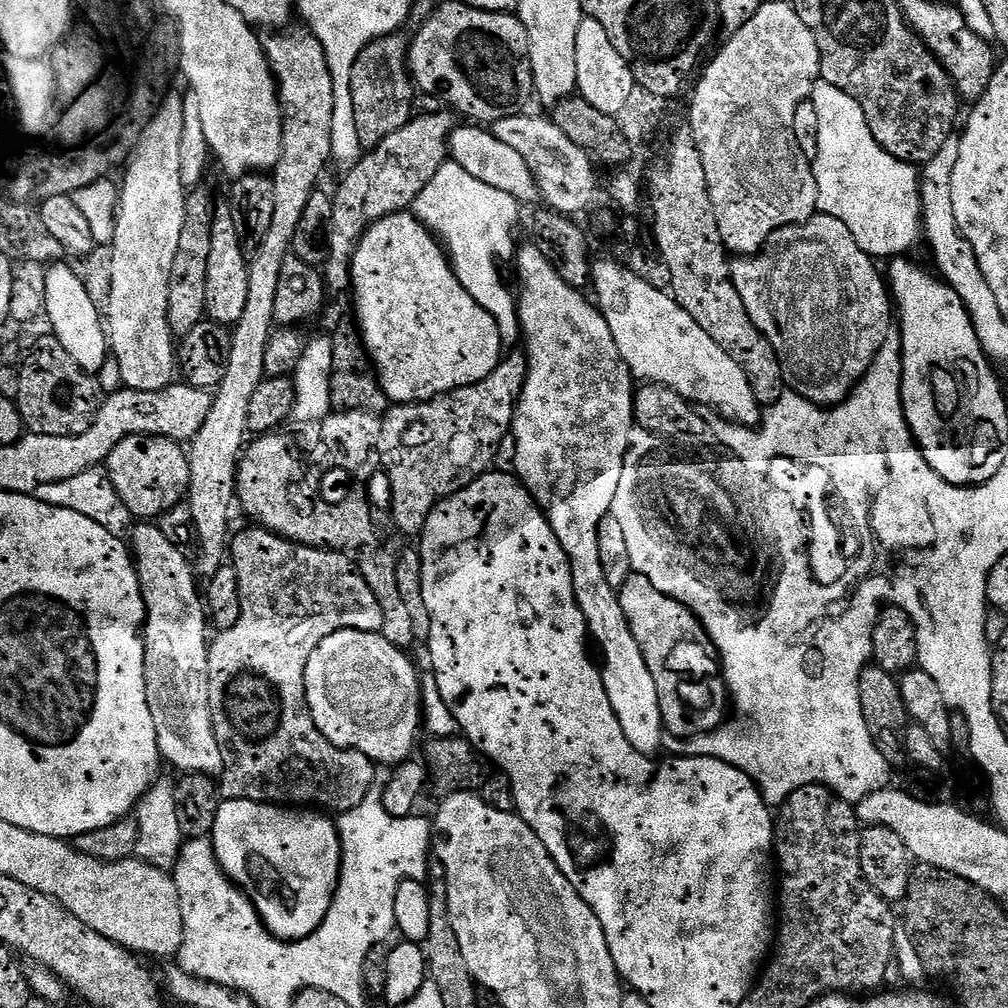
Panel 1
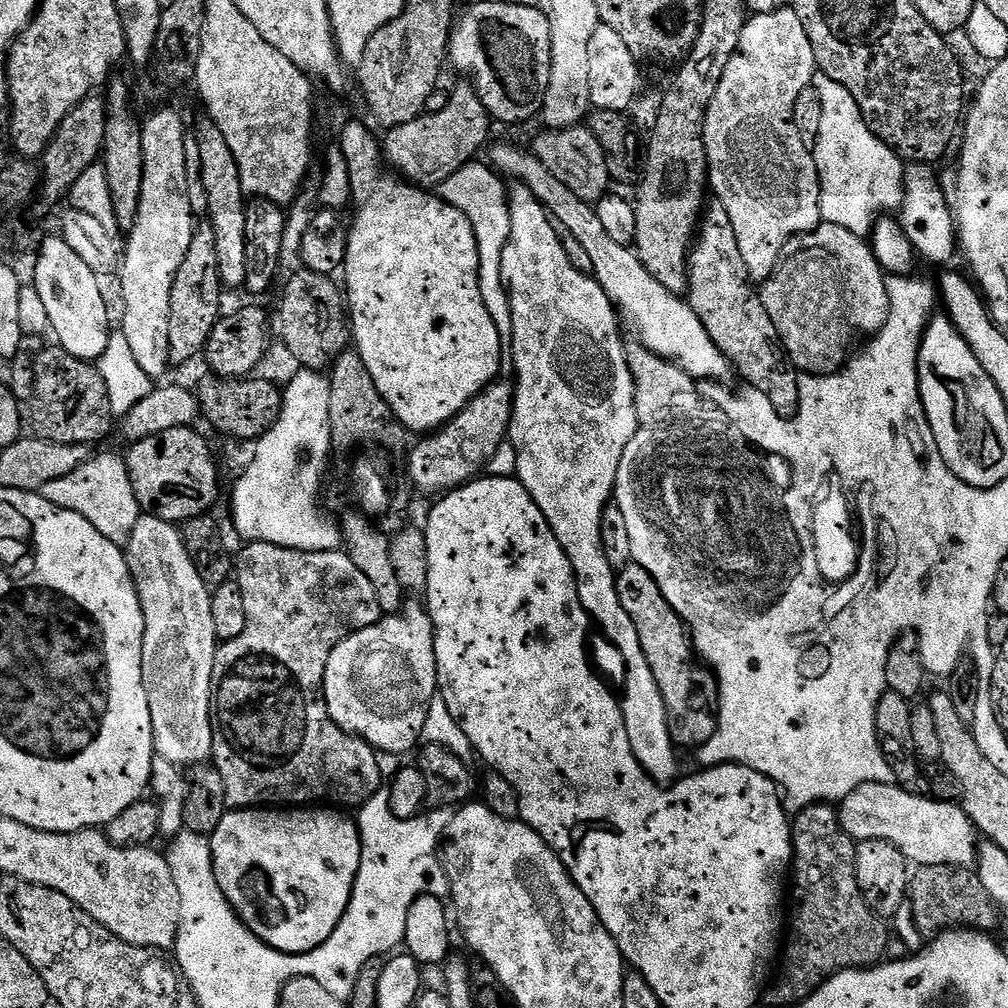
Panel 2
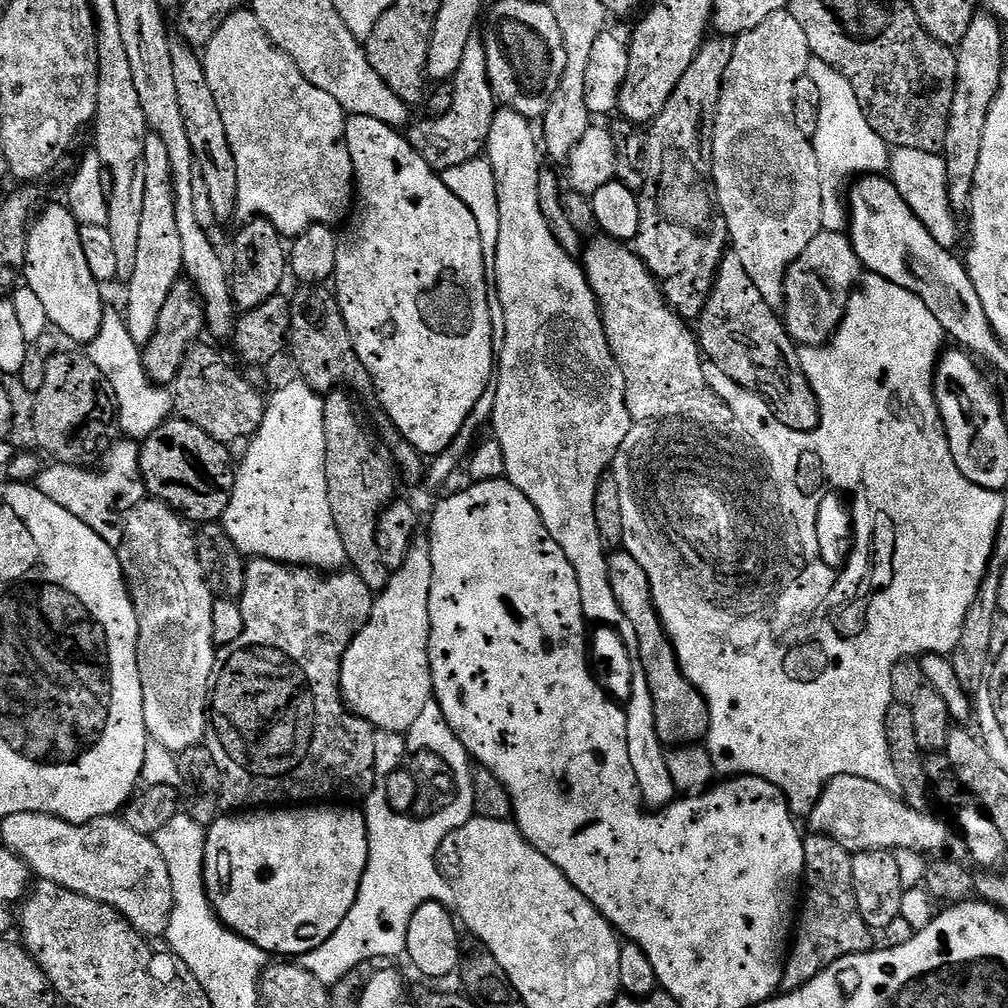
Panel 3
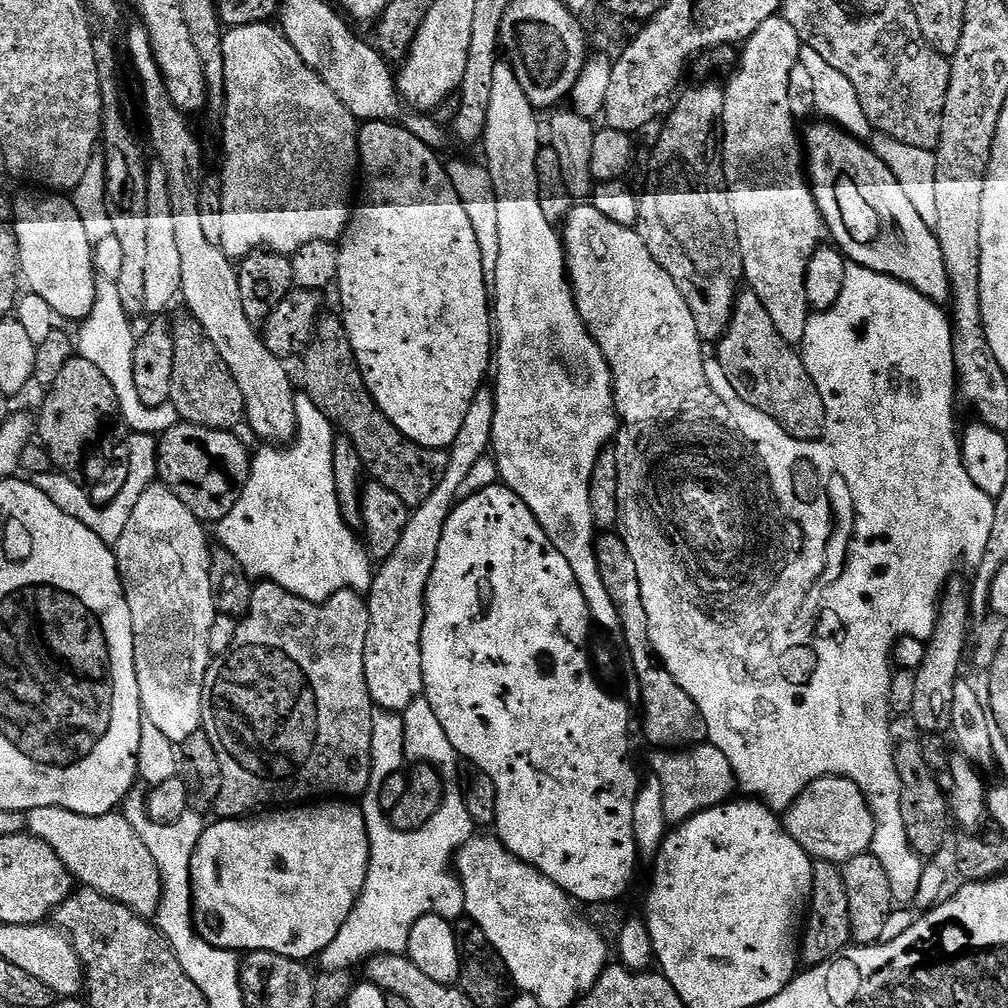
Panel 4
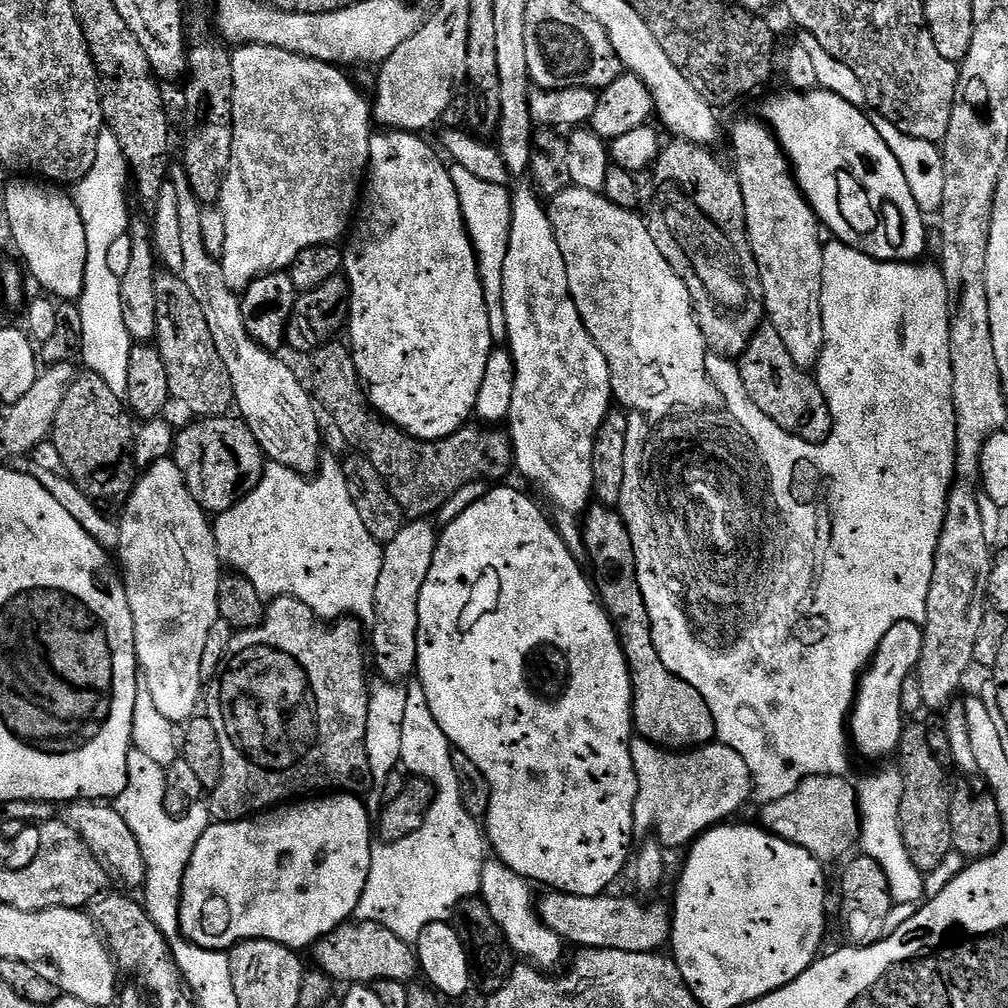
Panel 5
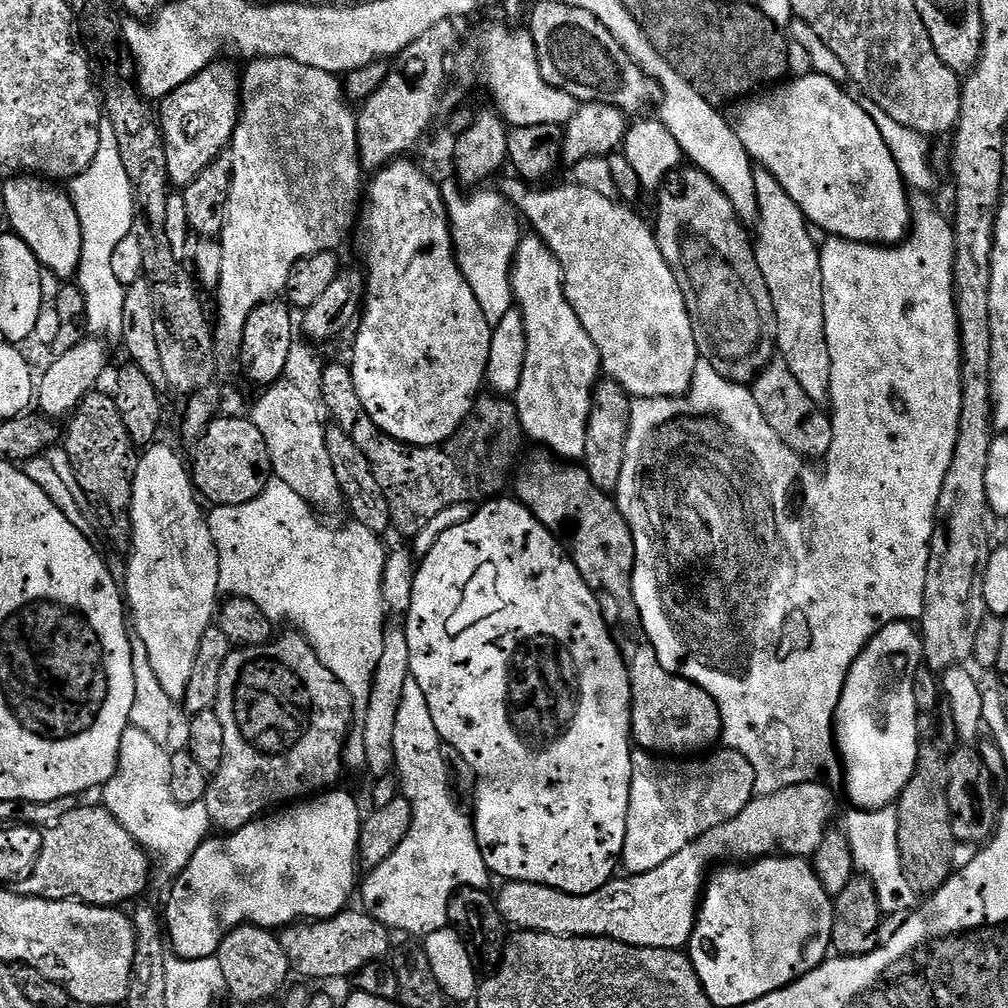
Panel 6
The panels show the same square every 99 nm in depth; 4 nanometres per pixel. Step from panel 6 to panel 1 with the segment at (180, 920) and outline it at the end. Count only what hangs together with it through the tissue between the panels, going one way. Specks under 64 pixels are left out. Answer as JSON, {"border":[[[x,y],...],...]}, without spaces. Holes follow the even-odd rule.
{"border":[[[224,800],[218,810],[218,818],[214,818],[210,839],[224,872],[232,879],[233,884],[243,888],[251,896],[257,912],[264,919],[264,925],[272,931],[272,935],[277,936],[280,940],[305,940],[310,933],[318,930],[318,926],[326,918],[332,905],[332,893],[336,891],[336,886],[340,882],[340,834],[337,825],[333,821],[331,824],[327,818],[329,819],[327,815],[316,810],[300,811],[292,806],[260,804],[257,800]]]}

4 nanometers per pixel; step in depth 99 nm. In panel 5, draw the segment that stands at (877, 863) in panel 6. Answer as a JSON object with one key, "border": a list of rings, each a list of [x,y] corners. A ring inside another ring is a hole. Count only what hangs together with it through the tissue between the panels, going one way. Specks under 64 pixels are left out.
{"border":[[[893,766],[893,768],[884,768],[873,776],[862,777],[858,780],[858,792],[862,817],[863,855],[874,858],[874,862],[878,862],[882,870],[886,870],[886,882],[890,882],[890,894],[897,905],[919,905],[925,899],[925,877],[914,866],[914,862],[910,862],[906,842],[902,842],[900,803],[904,793],[904,778],[901,769]]]}

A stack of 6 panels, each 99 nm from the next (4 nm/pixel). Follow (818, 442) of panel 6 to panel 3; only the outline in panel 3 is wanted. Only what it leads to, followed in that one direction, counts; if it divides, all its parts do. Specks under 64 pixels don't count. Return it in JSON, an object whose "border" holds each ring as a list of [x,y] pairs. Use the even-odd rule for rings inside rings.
{"border":[[[734,250],[724,253],[720,269],[716,272],[716,281],[712,293],[708,295],[706,306],[698,317],[698,343],[701,353],[718,370],[723,370],[731,378],[737,388],[750,390],[755,396],[760,396],[776,411],[776,416],[783,424],[799,432],[813,432],[820,424],[820,403],[806,378],[800,365],[800,353],[788,329],[784,327],[783,319],[777,309],[772,308],[762,298],[758,286],[746,274],[746,266],[742,266],[742,258]]]}

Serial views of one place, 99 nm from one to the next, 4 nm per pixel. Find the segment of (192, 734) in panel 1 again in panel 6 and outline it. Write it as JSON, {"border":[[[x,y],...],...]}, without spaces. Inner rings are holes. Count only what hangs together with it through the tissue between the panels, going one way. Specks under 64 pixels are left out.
{"border":[[[163,442],[147,445],[139,457],[132,495],[132,546],[126,556],[128,576],[122,588],[126,593],[131,627],[138,638],[142,638],[146,654],[150,654],[150,666],[154,666],[159,685],[173,702],[180,702],[186,692],[186,682],[190,682],[190,673],[194,670],[194,658],[198,656],[202,634],[213,627],[218,612],[216,596],[221,595],[218,586],[218,550],[210,534],[205,509],[200,509],[201,501],[185,457],[183,460],[170,445]]]}

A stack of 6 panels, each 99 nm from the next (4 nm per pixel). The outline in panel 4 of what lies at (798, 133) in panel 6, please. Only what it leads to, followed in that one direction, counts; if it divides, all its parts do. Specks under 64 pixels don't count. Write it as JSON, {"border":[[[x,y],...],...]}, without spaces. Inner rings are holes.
{"border":[[[819,123],[809,130],[808,136],[806,132],[806,168],[810,173],[812,192],[816,196],[820,215],[824,217],[827,231],[832,231],[832,236],[836,239],[833,240],[835,247],[839,248],[851,263],[900,280],[921,292],[927,300],[941,306],[947,305],[952,298],[952,287],[946,272],[942,246],[938,246],[934,229],[926,226],[921,215],[914,210],[913,203],[902,190],[890,166],[863,139],[851,136],[839,124]]]}

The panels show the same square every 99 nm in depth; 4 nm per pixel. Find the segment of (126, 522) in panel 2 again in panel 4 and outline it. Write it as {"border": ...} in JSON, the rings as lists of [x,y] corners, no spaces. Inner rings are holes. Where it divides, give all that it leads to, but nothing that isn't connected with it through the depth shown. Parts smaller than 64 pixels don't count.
{"border":[[[137,432],[131,438],[133,439],[132,473],[125,478],[124,485],[117,490],[116,497],[105,508],[99,508],[92,501],[91,494],[84,489],[87,487],[81,481],[73,480],[63,471],[40,472],[34,477],[36,488],[42,490],[42,494],[46,494],[46,498],[50,498],[50,502],[54,502],[54,506],[58,506],[58,510],[70,514],[70,518],[78,518],[78,522],[82,522],[82,526],[94,530],[94,534],[98,534],[98,538],[102,538],[102,542],[106,542],[110,546],[115,546],[120,541],[122,533],[126,531],[126,522],[130,522],[130,514],[134,514],[134,506],[138,506],[138,498],[142,498],[144,491],[154,483],[158,476],[156,471],[157,437]]]}

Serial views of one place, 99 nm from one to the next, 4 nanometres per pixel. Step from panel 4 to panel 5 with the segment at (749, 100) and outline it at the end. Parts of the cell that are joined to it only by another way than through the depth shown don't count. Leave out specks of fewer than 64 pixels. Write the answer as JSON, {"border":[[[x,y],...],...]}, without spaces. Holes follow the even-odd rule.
{"border":[[[759,119],[756,120],[740,120],[732,128],[732,156],[736,159],[734,163],[734,175],[736,181],[740,184],[742,190],[742,202],[746,210],[746,226],[748,227],[748,241],[752,247],[752,253],[756,259],[758,266],[758,274],[762,282],[762,290],[764,291],[764,311],[766,313],[767,323],[774,326],[774,330],[778,330],[779,337],[782,338],[783,345],[786,346],[786,351],[790,353],[790,358],[794,358],[794,362],[805,370],[815,369],[816,364],[820,360],[822,354],[822,346],[824,345],[824,327],[822,326],[822,310],[820,309],[820,295],[822,294],[822,254],[824,253],[824,244],[820,240],[820,232],[822,233],[821,225],[818,223],[818,217],[812,211],[812,205],[808,203],[805,195],[800,190],[799,184],[796,182],[794,169],[788,162],[787,156],[781,150],[779,142],[771,131]]]}

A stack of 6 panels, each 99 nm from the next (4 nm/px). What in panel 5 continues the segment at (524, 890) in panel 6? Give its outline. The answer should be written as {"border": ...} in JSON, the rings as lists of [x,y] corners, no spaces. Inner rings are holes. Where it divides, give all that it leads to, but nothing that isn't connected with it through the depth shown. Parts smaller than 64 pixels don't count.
{"border":[[[843,776],[806,778],[794,790],[790,790],[786,798],[778,798],[763,805],[759,809],[761,811],[759,823],[765,832],[770,832],[794,846],[802,846],[802,850],[809,852],[816,860],[843,861],[853,851],[851,848],[855,844],[857,847],[862,836],[858,788],[850,781],[851,779]],[[548,890],[543,893],[544,897],[539,897],[538,900],[538,911],[540,914],[540,920],[545,924],[550,930],[554,930],[554,934],[558,934],[560,939],[567,942],[569,945],[580,944],[581,949],[586,948],[609,948],[610,950],[626,950],[627,952],[660,952],[661,949],[669,943],[670,937],[672,935],[672,912],[664,904],[652,904],[649,908],[643,908],[636,900],[631,900],[628,896],[612,896],[613,894],[601,894],[598,896],[575,896],[569,892],[558,892],[555,890]]]}

